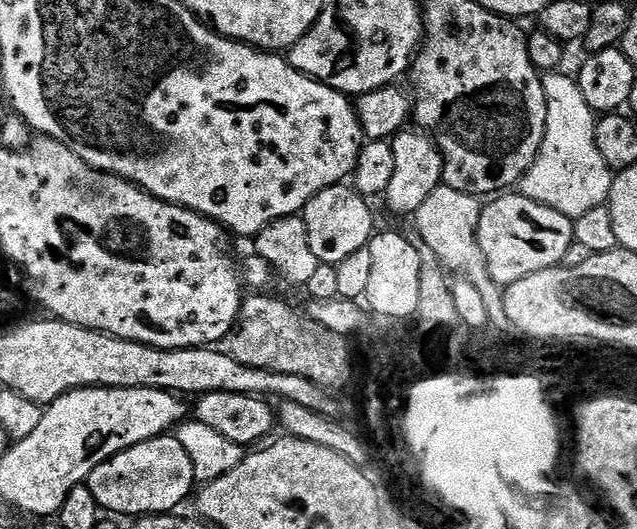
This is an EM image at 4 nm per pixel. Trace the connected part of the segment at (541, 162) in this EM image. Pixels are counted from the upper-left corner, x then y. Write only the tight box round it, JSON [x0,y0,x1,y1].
[517,71,613,219]

